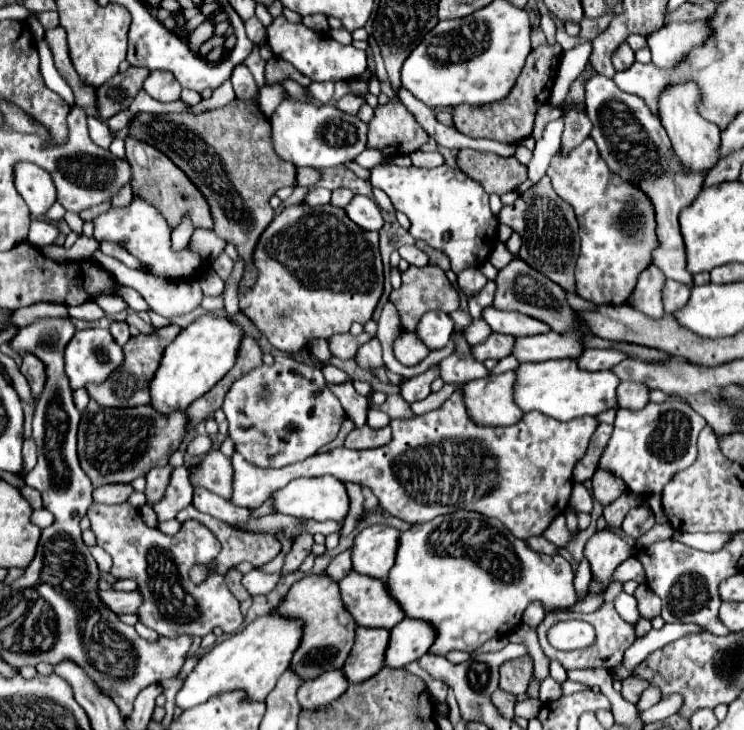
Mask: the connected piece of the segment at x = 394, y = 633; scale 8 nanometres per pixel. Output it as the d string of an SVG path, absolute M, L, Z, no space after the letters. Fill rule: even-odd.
M404 619L394 629L390 629L390 641L386 647L384 665L392 669L406 667L408 663L420 659L434 641L434 631L426 627L426 623L414 623L412 619Z

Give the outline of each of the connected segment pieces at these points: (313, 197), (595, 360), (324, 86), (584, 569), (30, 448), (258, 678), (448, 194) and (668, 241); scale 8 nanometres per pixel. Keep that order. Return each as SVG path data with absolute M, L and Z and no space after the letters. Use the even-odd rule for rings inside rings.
M314 187L314 189L306 195L306 201L308 201L310 205L326 205L326 203L330 203L330 195L332 195L330 189Z
M584 349L578 357L576 363L580 369L586 371L600 371L600 369L612 369L620 361L624 361L626 355L614 349Z
M312 81L308 89L310 89L310 93L312 93L318 101L328 103L330 97L332 97L332 93L334 93L334 83L318 83L318 81Z
M583 557L579 567L575 571L574 587L578 594L580 595L580 600L582 601L588 593L588 584L591 581L590 567L589 563L585 557Z
M26 439L26 441L24 441L22 457L24 457L24 473L32 471L34 465L36 465L36 445L34 445L32 439Z
M272 613L258 617L248 627L214 645L206 655L200 657L198 665L186 677L176 695L176 707L186 711L228 691L244 691L250 701L264 701L266 695L276 687L280 675L288 669L300 639L302 623L298 619L282 619Z
M378 165L372 169L370 183L382 189L394 203L394 209L410 219L408 231L416 241L426 241L432 249L450 259L454 273L468 267L480 267L490 257L496 245L498 219L488 207L488 193L478 185L478 181L472 181L460 169L448 165L434 169L418 169L414 165ZM444 231L452 233L448 241L442 237Z
M592 75L586 83L586 113L592 121L590 137L596 141L600 157L608 169L620 179L634 183L652 203L656 215L658 247L652 251L652 263L668 277L686 281L692 287L692 275L686 271L686 251L678 227L678 213L688 207L702 189L704 177L698 171L688 171L672 151L672 143L648 105L638 97L620 91L612 79Z

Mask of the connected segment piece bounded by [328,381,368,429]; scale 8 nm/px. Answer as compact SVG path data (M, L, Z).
M328 383L328 389L340 399L348 419L354 423L354 427L362 427L366 423L366 411L368 411L368 401L366 397L358 395L352 387L352 383L340 383L340 385L332 385Z

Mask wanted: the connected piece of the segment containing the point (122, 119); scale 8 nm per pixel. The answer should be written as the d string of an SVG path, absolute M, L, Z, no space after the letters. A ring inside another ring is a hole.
M116 113L114 117L110 117L108 121L106 121L106 125L112 129L112 131L116 131L116 133L120 133L120 131L124 131L126 129L126 125L128 125L128 115L126 113Z

